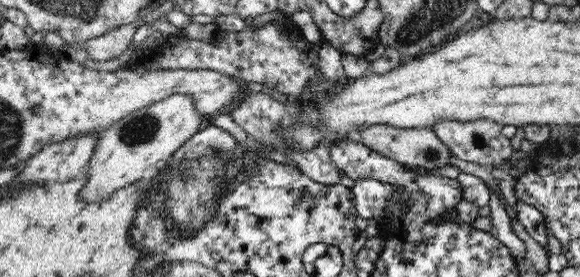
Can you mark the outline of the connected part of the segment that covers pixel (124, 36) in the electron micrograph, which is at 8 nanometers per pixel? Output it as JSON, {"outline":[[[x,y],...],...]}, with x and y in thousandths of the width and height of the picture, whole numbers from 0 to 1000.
{"outline":[[[234,72],[229,87],[190,108],[171,137],[140,152],[138,166],[153,191],[160,217],[190,220],[190,213],[200,213],[221,177],[234,101],[248,83],[250,72]]]}

